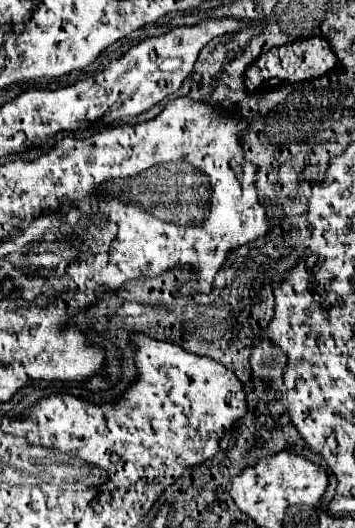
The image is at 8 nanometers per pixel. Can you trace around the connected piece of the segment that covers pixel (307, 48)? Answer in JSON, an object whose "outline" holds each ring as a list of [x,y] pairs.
{"outline":[[[312,36],[312,38],[294,40],[290,44],[270,48],[254,64],[250,64],[246,70],[246,86],[248,86],[248,90],[256,90],[258,86],[262,86],[264,80],[272,80],[272,78],[278,78],[282,82],[304,82],[304,80],[318,78],[318,76],[330,72],[336,66],[336,62],[338,62],[338,58],[326,38]]]}

